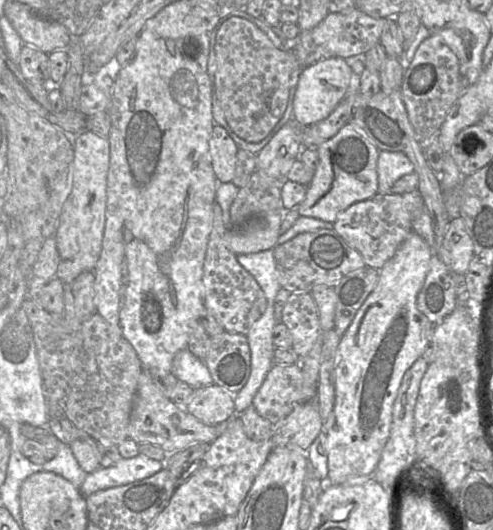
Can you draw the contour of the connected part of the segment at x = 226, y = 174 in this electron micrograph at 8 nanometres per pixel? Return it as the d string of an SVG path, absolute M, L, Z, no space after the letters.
M215 124L209 140L209 153L219 183L231 182L234 178L238 149L228 132Z

